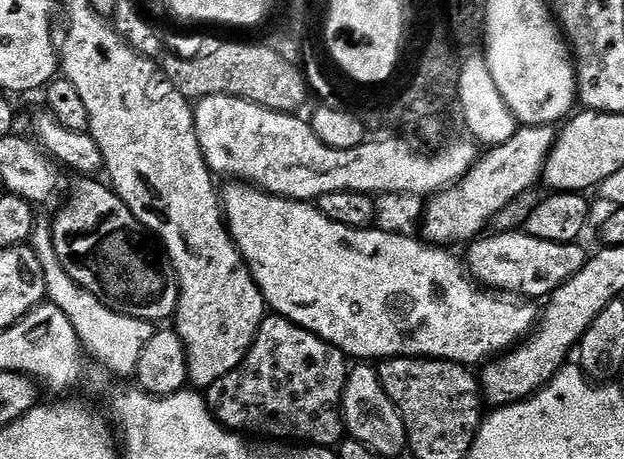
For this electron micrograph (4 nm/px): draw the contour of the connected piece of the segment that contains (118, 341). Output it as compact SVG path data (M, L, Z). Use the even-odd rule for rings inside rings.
M43 210L36 213L29 244L33 247L37 257L39 257L39 262L43 265L46 297L52 302L52 305L60 308L71 320L72 327L75 328L76 335L82 342L82 349L92 356L93 346L105 346L105 350L117 350L117 354L129 354L129 350L133 350L133 346L137 346L137 342L141 342L142 348L145 348L156 334L154 325L139 321L138 318L115 313L93 293L87 292L67 276L54 246L52 215L45 213L47 212ZM144 324L145 330L141 330L141 334L137 334L137 326L144 326Z

